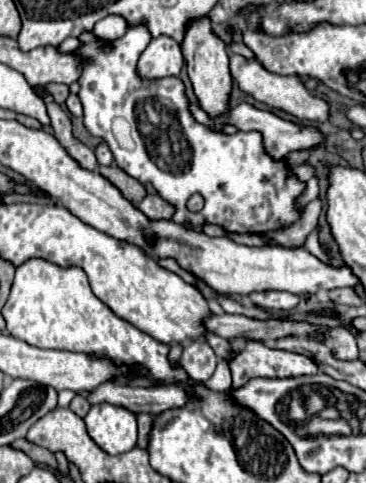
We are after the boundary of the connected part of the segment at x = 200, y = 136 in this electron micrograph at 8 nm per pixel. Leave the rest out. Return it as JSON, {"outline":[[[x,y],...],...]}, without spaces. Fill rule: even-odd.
{"outline":[[[145,23],[127,25],[125,35],[115,41],[97,39],[93,31],[79,35],[81,47],[73,53],[81,61],[77,97],[83,105],[85,129],[109,145],[115,163],[125,173],[143,185],[151,183],[175,207],[175,223],[215,223],[229,233],[267,233],[299,219],[301,213],[295,211],[295,199],[303,193],[305,183],[289,173],[285,161],[273,161],[265,153],[257,131],[237,131],[235,135],[213,133],[193,119],[185,85],[179,77],[139,77],[137,61],[149,45],[149,39],[151,35]],[[107,45],[111,47],[109,51],[105,51]],[[119,117],[131,125],[131,137],[135,141],[131,151],[119,147],[113,137],[111,123]],[[193,193],[201,193],[205,199],[205,207],[199,213],[187,209],[187,199]]]}

